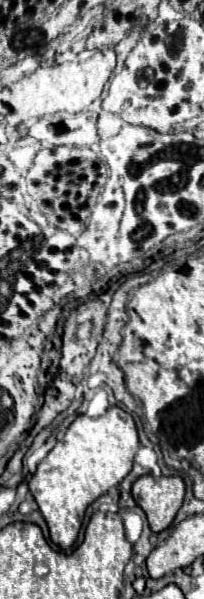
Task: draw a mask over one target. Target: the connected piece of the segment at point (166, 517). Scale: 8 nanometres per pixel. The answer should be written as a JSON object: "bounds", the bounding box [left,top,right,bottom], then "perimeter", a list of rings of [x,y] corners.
{"bounds":[133,475,185,533],"perimeter":[[[143,475],[133,483],[133,499],[145,511],[151,531],[159,533],[167,529],[185,497],[185,483],[179,475],[175,477],[153,477]]]}

